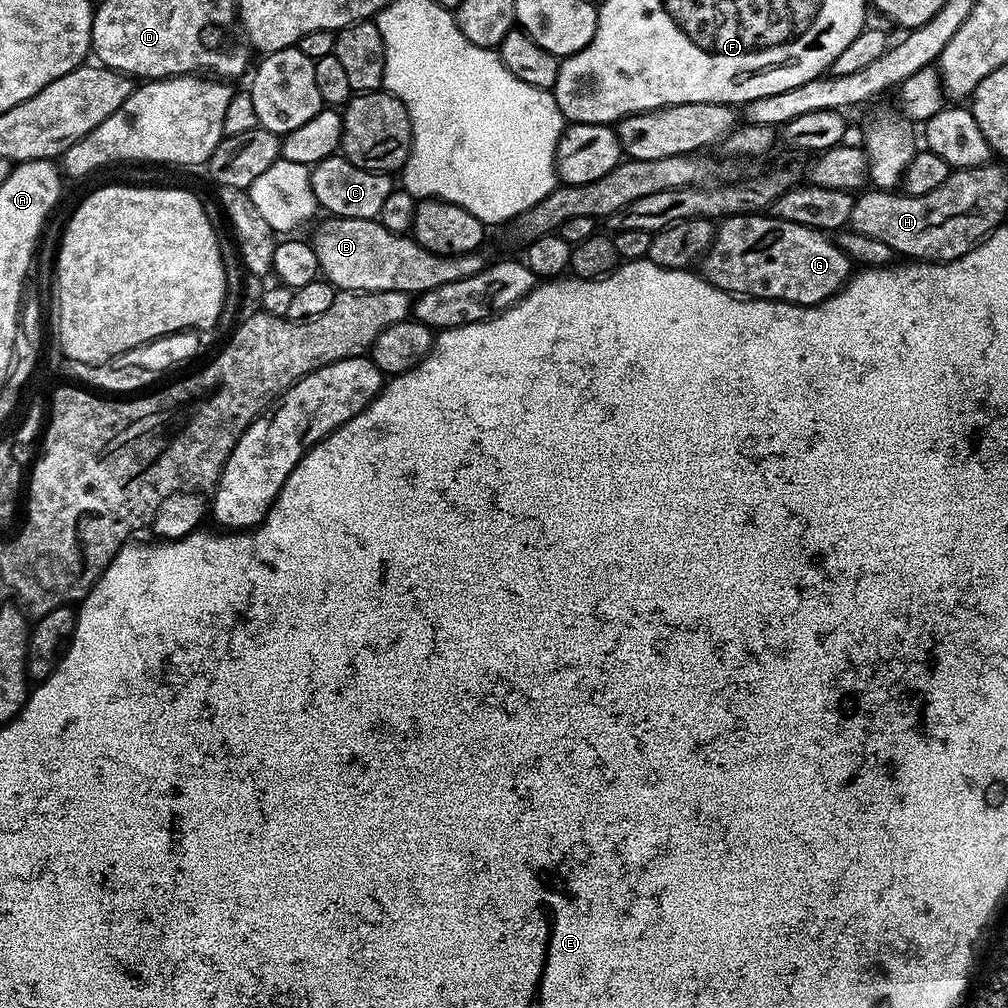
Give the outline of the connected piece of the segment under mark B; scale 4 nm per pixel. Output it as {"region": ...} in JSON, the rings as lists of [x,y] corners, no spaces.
{"region":[[[328,218],[310,243],[316,249],[323,279],[341,292],[398,290],[421,294],[458,279],[470,278],[486,265],[479,251],[467,252],[465,256],[440,256],[426,250],[411,235],[387,229],[379,219]]]}

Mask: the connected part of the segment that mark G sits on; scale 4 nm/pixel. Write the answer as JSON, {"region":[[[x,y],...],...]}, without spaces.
{"region":[[[737,214],[723,217],[715,229],[715,239],[702,257],[702,275],[723,292],[741,298],[784,300],[787,304],[821,304],[839,292],[853,275],[854,265],[831,235],[810,226],[779,220],[771,214]]]}

